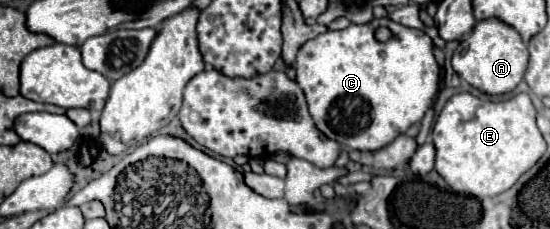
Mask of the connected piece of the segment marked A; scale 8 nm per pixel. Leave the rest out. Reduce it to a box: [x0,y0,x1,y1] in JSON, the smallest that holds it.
[453,19,529,95]

